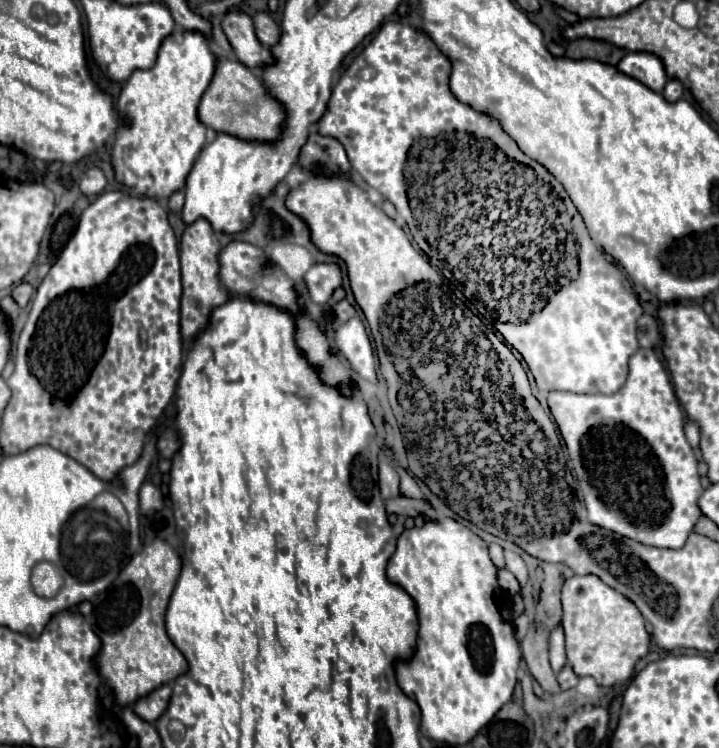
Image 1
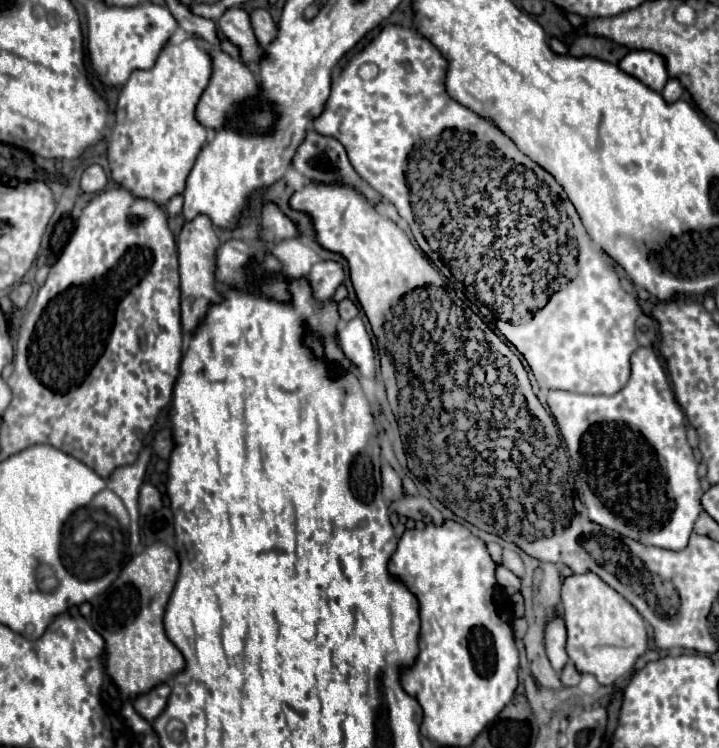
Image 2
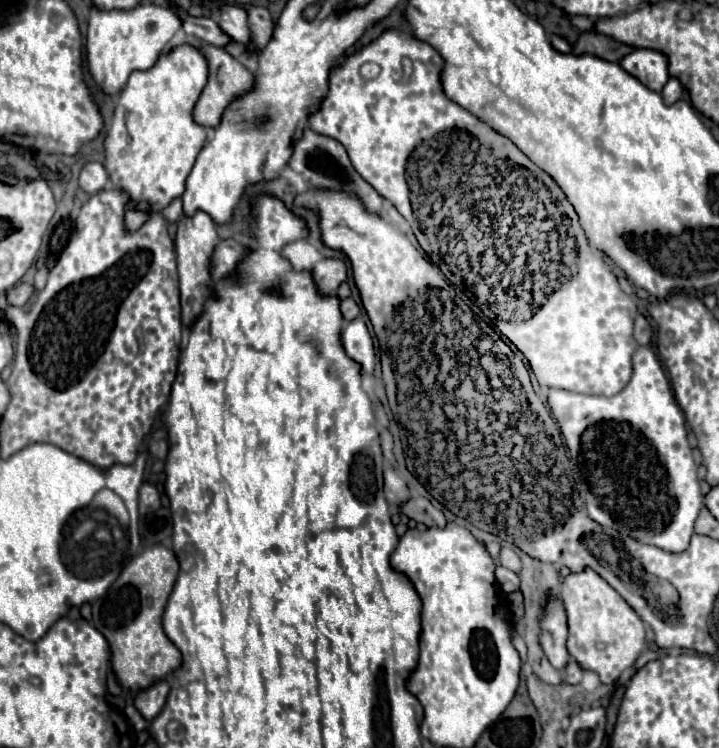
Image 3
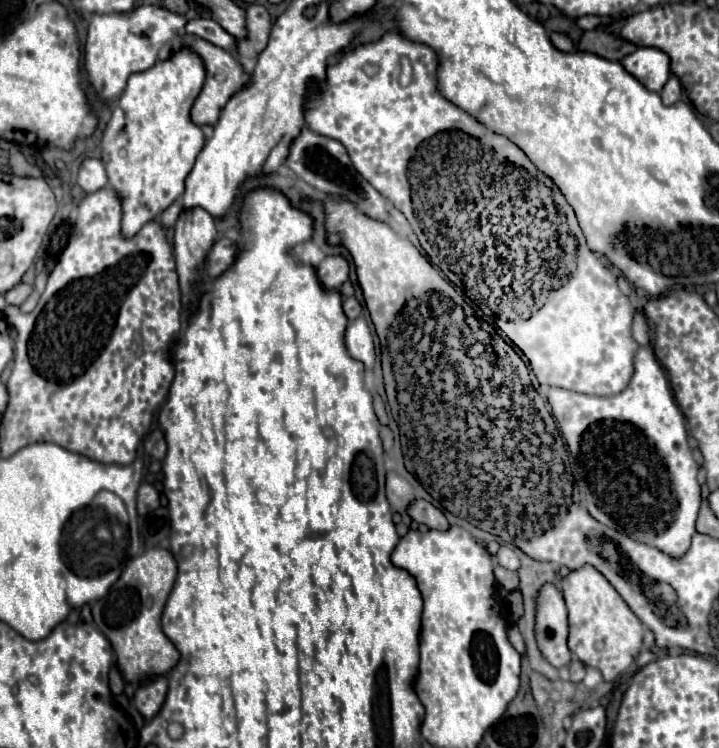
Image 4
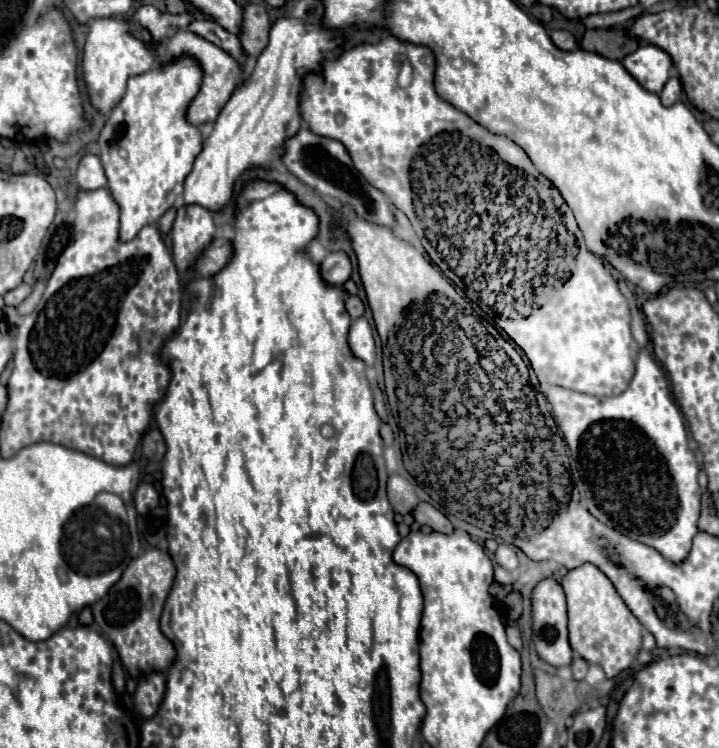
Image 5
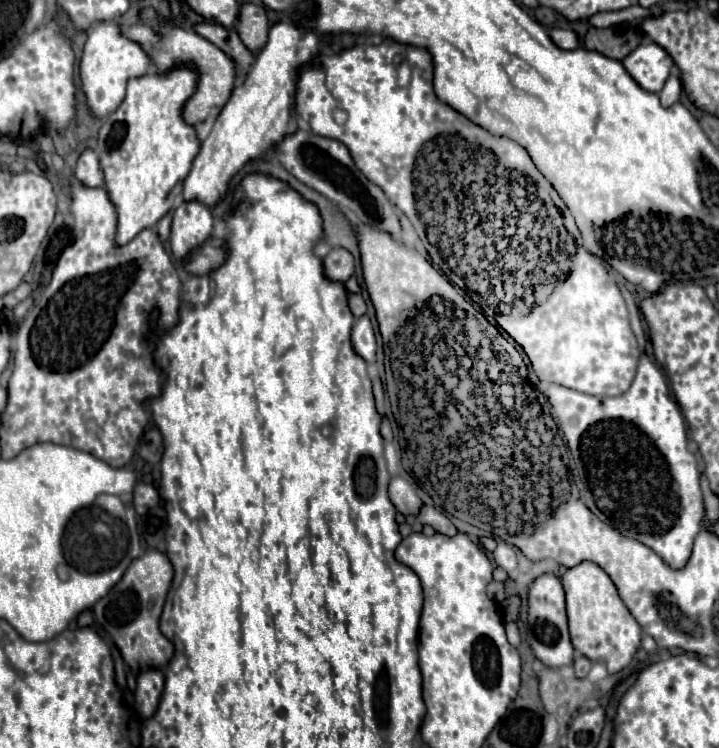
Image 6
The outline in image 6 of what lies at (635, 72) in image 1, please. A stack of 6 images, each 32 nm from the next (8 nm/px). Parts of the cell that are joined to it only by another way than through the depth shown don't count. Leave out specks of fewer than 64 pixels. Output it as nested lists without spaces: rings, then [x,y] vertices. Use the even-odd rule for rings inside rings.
[[[650,42],[650,44],[640,44],[634,52],[630,52],[624,60],[622,60],[624,68],[628,70],[628,74],[648,92],[660,92],[664,82],[670,76],[670,68],[672,68],[672,58],[670,54],[660,48],[658,44]]]

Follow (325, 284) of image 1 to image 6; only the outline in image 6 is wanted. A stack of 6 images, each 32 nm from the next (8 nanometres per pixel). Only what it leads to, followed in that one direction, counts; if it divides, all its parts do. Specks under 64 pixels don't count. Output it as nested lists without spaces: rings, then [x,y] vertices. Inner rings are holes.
[[[336,248],[324,258],[324,276],[332,282],[346,282],[354,272],[354,258],[350,252]]]

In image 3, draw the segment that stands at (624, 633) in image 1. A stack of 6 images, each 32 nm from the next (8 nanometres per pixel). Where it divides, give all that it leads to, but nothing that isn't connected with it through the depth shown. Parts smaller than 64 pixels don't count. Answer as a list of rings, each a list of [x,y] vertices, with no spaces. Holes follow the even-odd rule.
[[[594,570],[570,574],[562,582],[560,592],[568,618],[568,652],[582,670],[596,672],[602,684],[614,684],[620,674],[636,662],[646,648],[646,630],[634,608]]]

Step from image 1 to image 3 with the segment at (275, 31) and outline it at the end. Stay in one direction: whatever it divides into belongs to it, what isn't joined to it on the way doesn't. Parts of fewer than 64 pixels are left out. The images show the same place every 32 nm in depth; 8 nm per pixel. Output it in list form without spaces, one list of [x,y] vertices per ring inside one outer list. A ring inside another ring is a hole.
[[[252,6],[248,10],[248,24],[252,30],[252,42],[258,50],[264,50],[266,44],[274,36],[274,22],[270,18],[270,12],[262,6]]]

